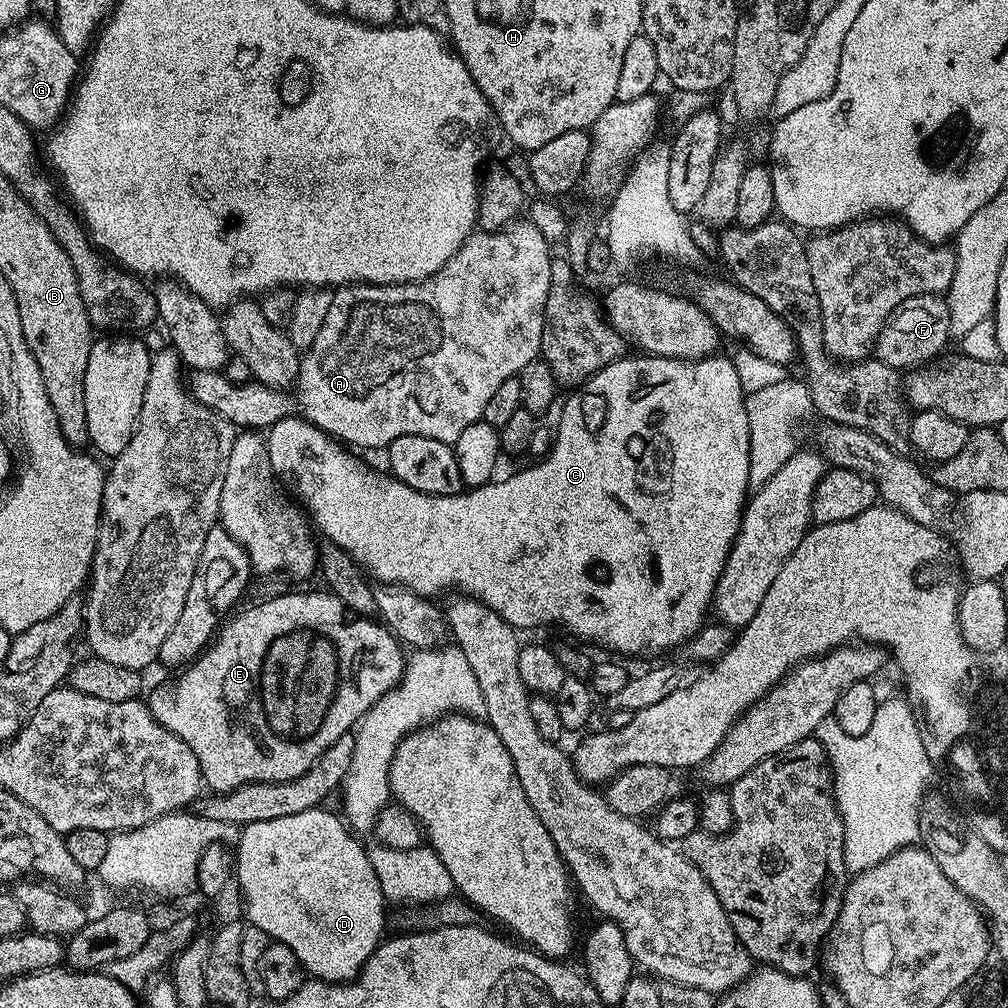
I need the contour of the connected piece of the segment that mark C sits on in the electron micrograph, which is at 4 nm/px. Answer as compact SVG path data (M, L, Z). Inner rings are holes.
M713 354L701 360L675 360L665 356L632 355L636 356L625 355L598 370L569 395L573 396L568 401L563 401L561 421L554 431L552 449L548 455L539 462L532 462L536 464L529 468L514 473L509 480L497 479L471 490L461 490L457 496L431 496L406 486L391 474L383 471L371 472L362 461L351 456L353 453L341 441L296 414L285 414L267 429L266 443L272 473L301 505L308 504L311 523L318 532L320 527L319 535L346 550L346 554L373 581L380 584L399 584L401 588L409 588L415 596L425 598L437 598L443 592L457 588L457 593L471 596L473 600L481 600L517 630L536 628L539 624L556 624L561 620L574 635L581 636L584 640L593 640L594 643L609 648L612 651L609 653L619 654L621 657L652 656L655 652L668 652L676 647L679 649L705 626L704 615L707 612L709 615L713 607L716 583L726 566L728 552L740 529L740 517L746 503L750 478L750 426L747 425L744 405L746 393L739 382L738 370L728 356ZM595 564L604 567L604 580L592 576L592 567Z

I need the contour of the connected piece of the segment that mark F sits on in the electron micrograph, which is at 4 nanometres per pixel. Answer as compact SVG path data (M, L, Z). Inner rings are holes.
M943 295L915 296L900 305L884 323L882 330L876 335L874 356L894 370L915 370L935 361L939 357L936 355L947 346L951 336L947 299Z

